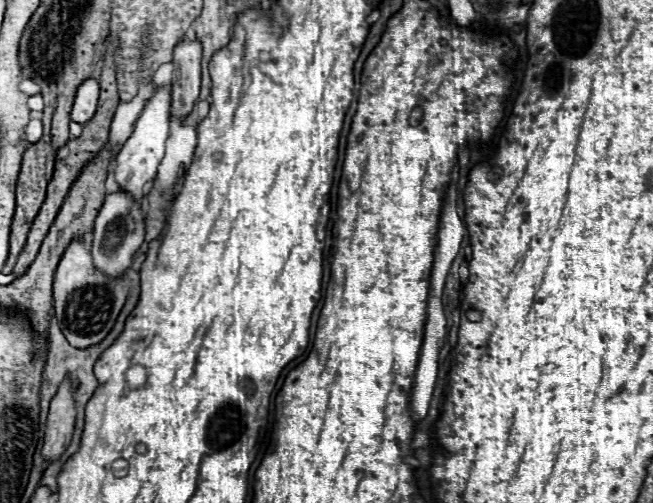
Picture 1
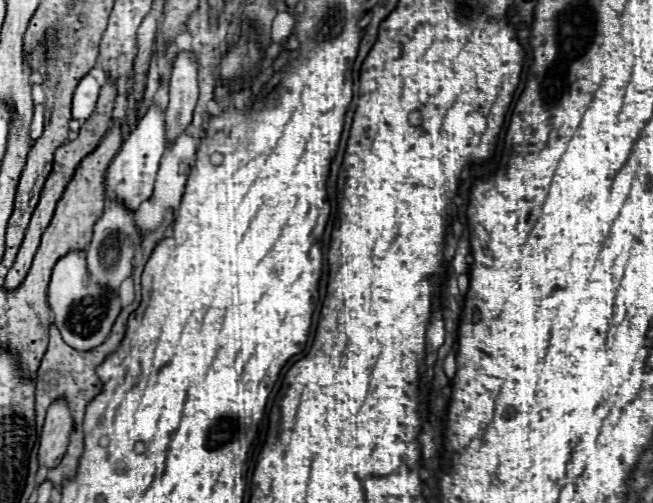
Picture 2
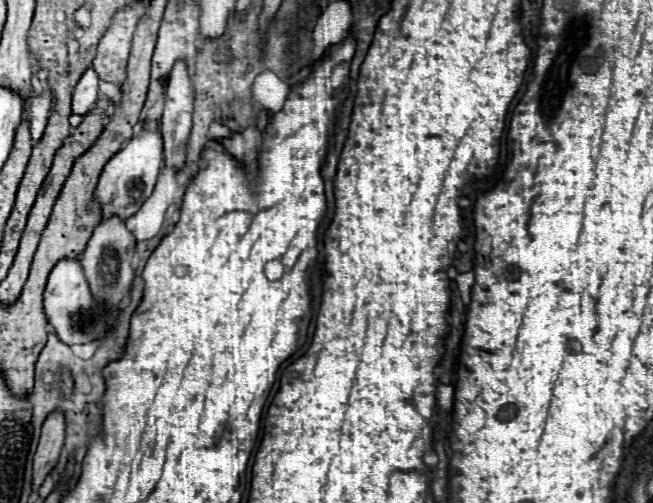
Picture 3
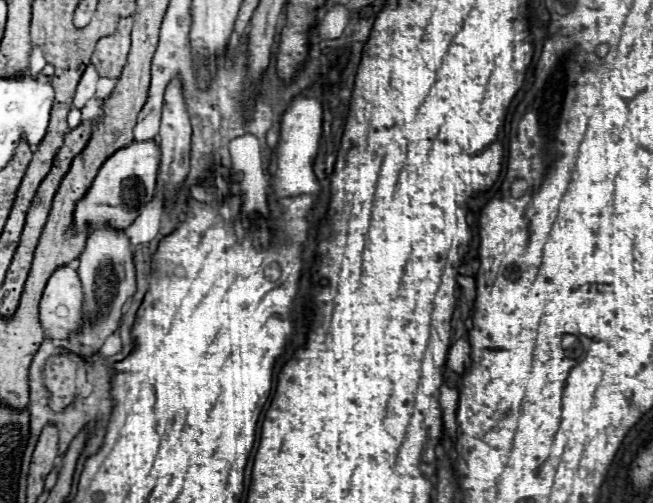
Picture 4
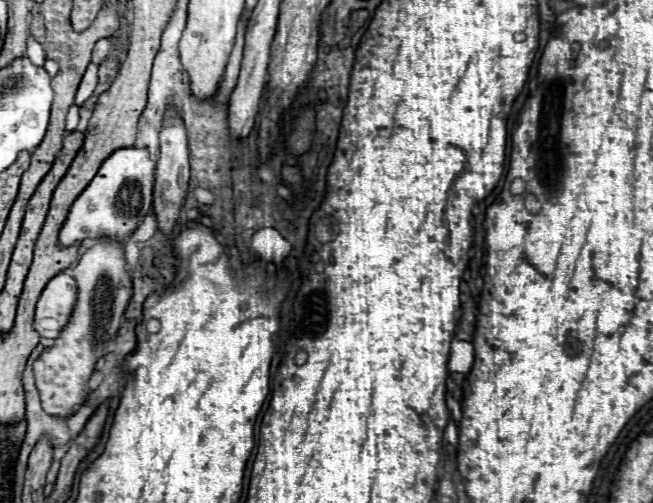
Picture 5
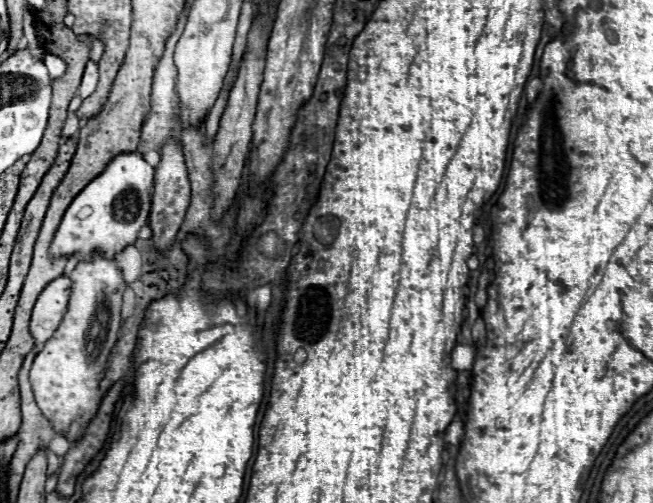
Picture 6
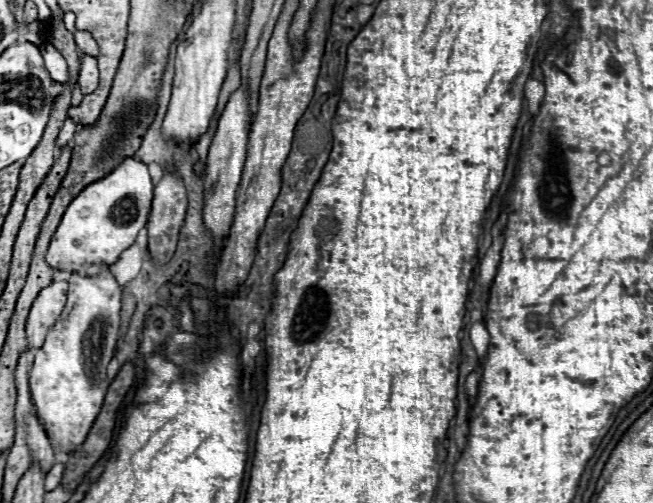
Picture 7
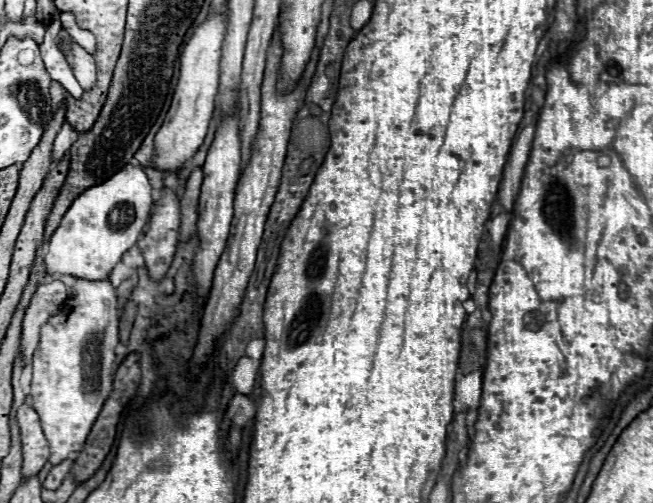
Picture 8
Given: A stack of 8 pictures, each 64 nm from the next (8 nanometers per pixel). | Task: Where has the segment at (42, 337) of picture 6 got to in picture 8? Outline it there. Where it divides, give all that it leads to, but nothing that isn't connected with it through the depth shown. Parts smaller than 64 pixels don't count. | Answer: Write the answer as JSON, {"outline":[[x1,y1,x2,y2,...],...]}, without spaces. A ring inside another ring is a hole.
{"outline":[[48,282,38,286,36,294,32,296,26,314,24,314,24,322,22,322,22,356,32,356,32,352,38,346,40,340,40,330,42,324,46,324,46,320,50,320,52,316,56,316,64,302,66,302,68,294,66,294,66,286,64,282]]}

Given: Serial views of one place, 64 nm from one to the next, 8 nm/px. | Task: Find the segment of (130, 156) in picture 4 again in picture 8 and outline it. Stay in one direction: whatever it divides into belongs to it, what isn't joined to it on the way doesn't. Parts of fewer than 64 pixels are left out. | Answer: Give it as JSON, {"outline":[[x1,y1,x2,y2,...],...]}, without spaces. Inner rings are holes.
{"outline":[[126,164,110,180,86,188,68,208,48,242,44,256,48,274,68,274,84,280,104,280,128,252,152,210,152,186,142,166]]}

